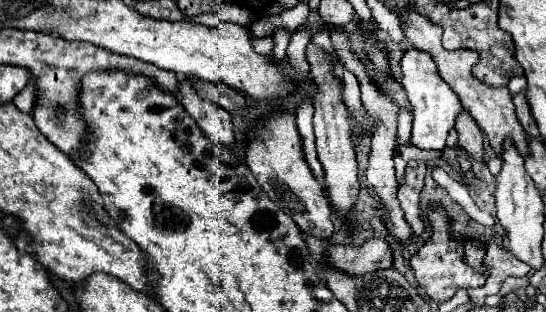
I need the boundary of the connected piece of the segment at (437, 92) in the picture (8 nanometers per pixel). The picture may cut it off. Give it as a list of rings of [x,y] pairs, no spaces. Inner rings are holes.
[[[407,49],[405,55],[401,57],[401,71],[403,71],[401,85],[413,107],[411,143],[419,149],[443,149],[449,129],[455,127],[455,119],[463,111],[459,97],[449,89],[449,85],[441,79],[441,75],[437,75],[437,65],[433,63],[433,57],[423,51]]]

